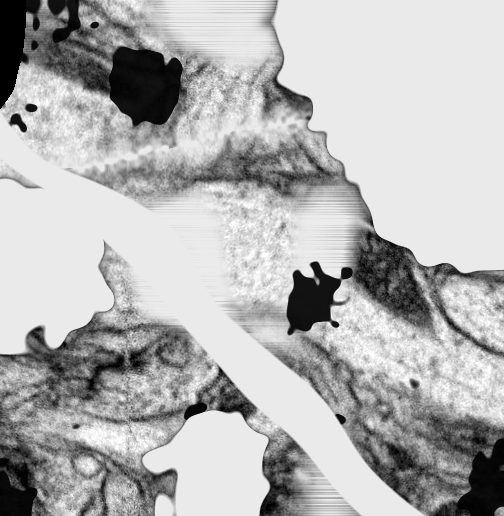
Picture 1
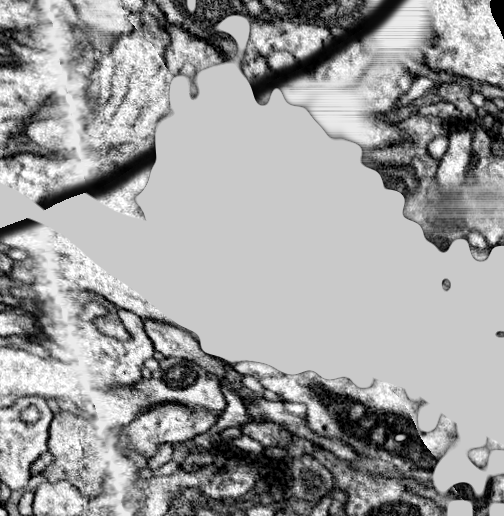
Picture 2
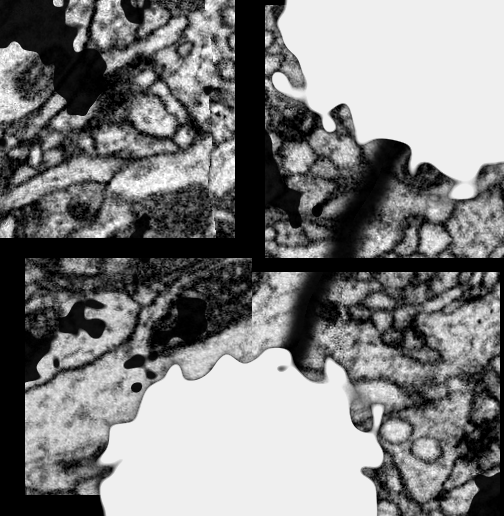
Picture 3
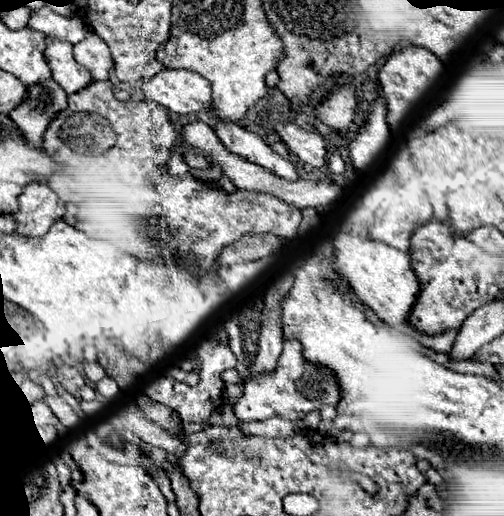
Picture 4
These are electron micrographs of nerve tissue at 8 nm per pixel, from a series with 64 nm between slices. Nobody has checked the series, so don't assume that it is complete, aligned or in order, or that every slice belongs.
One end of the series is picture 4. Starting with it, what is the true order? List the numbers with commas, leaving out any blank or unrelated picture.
4, 2, 1, 3

